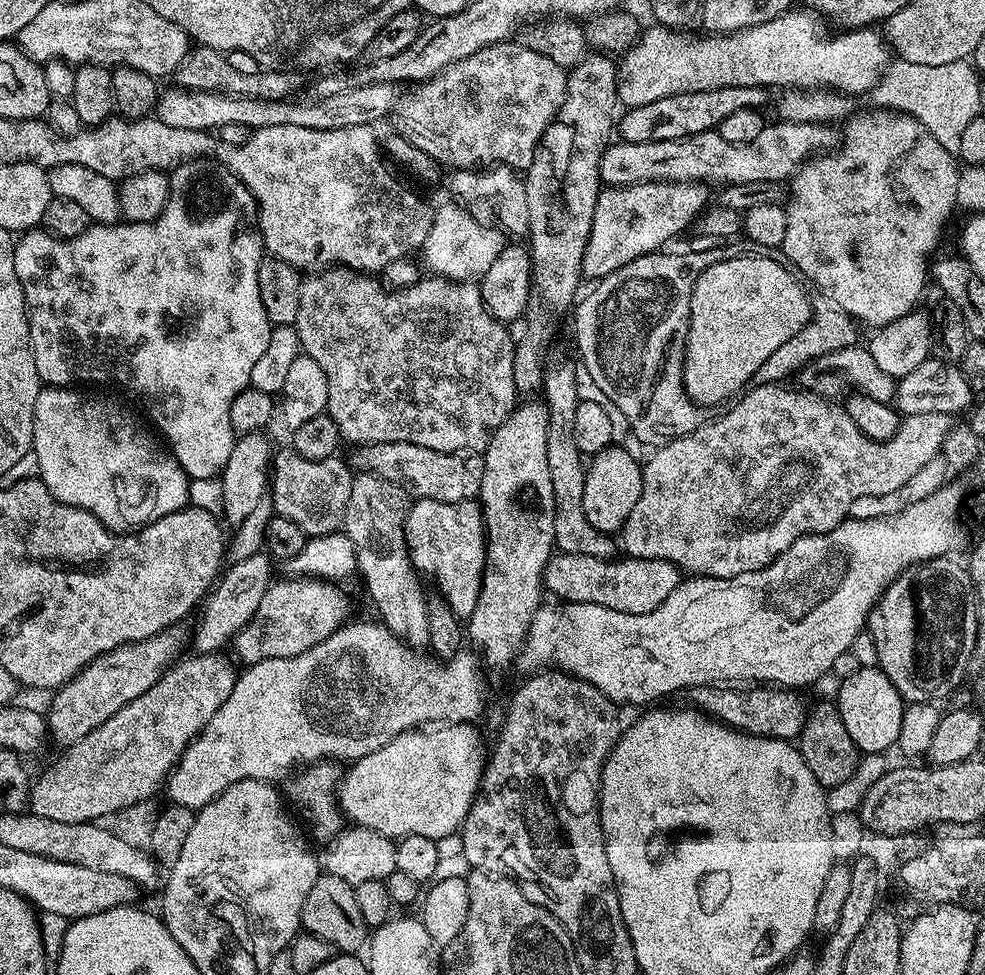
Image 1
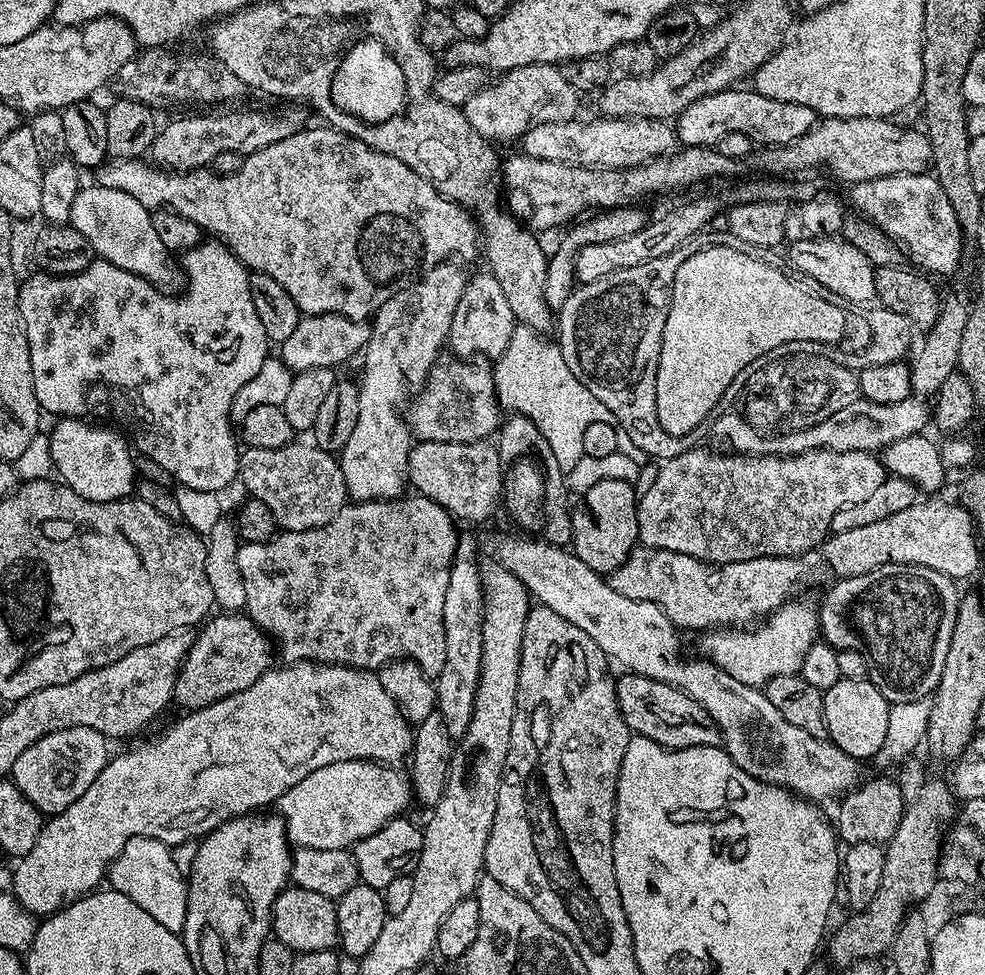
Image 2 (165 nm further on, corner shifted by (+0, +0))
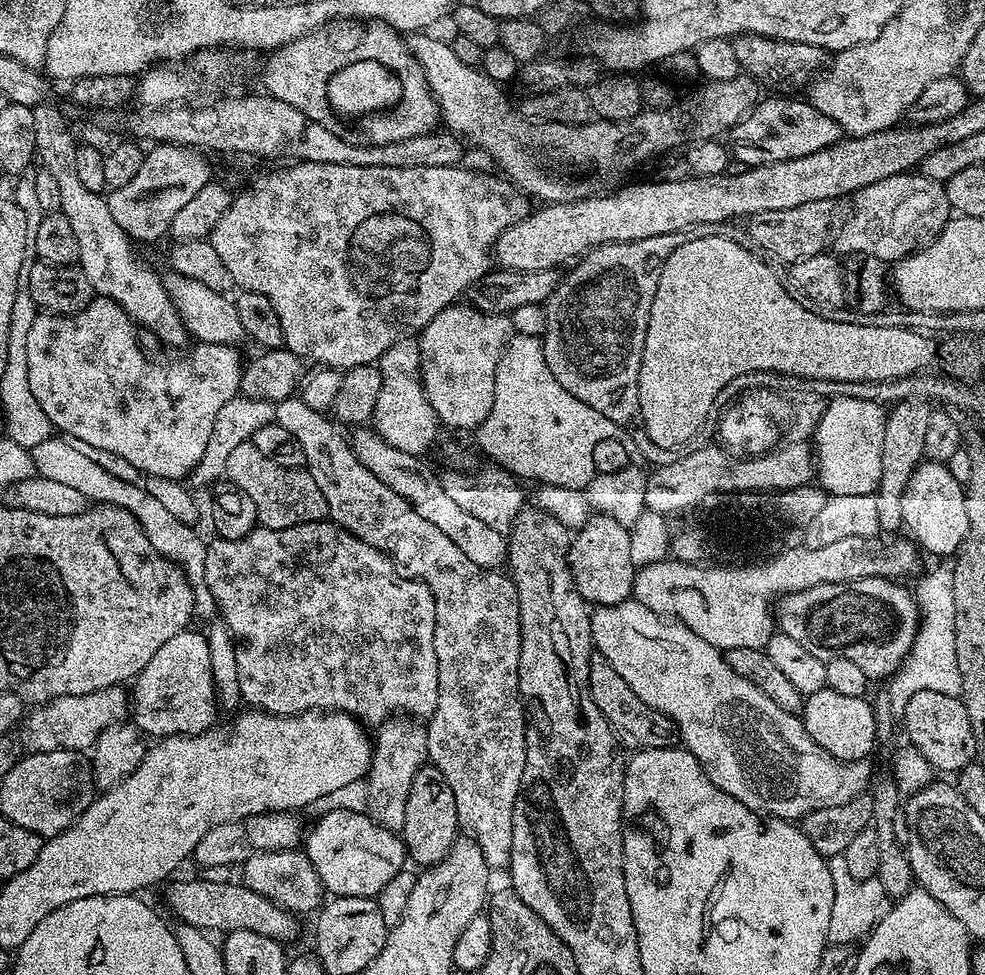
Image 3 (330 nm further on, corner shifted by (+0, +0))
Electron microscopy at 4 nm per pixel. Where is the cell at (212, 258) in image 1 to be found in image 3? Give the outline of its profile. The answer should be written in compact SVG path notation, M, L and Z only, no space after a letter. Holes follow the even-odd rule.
M93 298L80 312L72 316L53 316L51 314L37 314L34 318L34 326L30 326L30 334L26 336L26 360L28 366L28 377L30 378L30 390L34 398L38 398L38 406L46 418L50 418L53 429L65 437L71 438L75 443L88 450L97 453L109 452L120 460L125 460L132 468L145 472L145 477L170 478L171 480L183 481L191 477L192 471L202 462L202 454L206 454L206 446L210 443L210 430L214 430L214 422L218 418L218 410L230 402L240 392L240 375L242 361L235 347L231 344L201 344L195 345L196 349L189 354L185 360L176 360L169 368L155 368L148 361L144 348L140 345L141 333L138 326L113 300Z

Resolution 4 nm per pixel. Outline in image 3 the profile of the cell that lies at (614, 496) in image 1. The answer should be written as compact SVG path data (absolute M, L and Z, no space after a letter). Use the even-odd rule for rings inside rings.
M592 514L571 537L568 545L570 570L576 579L577 590L589 605L605 608L632 596L637 567L630 558L630 536L629 530L613 516Z

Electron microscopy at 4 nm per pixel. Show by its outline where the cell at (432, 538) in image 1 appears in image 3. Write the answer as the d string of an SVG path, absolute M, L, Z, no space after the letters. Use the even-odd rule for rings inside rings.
M328 518L315 520L309 524L290 526L282 530L261 528L258 526L250 534L246 534L237 540L221 540L216 538L213 541L213 544L209 543L206 547L204 583L210 590L210 594L216 599L216 607L225 626L235 636L236 657L238 658L238 686L240 687L240 694L245 705L251 706L253 709L261 712L269 712L271 716L300 716L304 712L314 712L317 710L323 710L325 712L345 712L348 716L356 717L365 726L379 726L385 720L397 714L403 714L409 718L427 718L434 714L434 710L438 706L438 654L434 654L434 626L436 625L436 615L434 614L434 594L424 585L424 581L408 580L404 576L399 575L396 567L392 565L392 559L386 553L379 552L374 546L362 542L354 534L347 532L341 524L333 524L331 519Z

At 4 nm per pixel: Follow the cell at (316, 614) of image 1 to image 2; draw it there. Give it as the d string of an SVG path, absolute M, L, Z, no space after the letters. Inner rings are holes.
M247 614L216 615L199 629L200 633L195 633L186 658L180 663L172 698L177 705L181 704L181 709L205 708L222 698L230 698L230 694L238 694L246 690L246 686L254 686L254 682L273 667L274 644L268 633L256 627Z

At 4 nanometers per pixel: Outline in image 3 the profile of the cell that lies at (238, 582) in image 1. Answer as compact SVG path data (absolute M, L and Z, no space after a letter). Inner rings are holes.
M123 687L103 688L94 694L63 696L47 704L33 707L25 715L18 740L29 753L48 751L74 751L83 753L95 745L96 739L110 726L123 724L130 716L130 696Z

